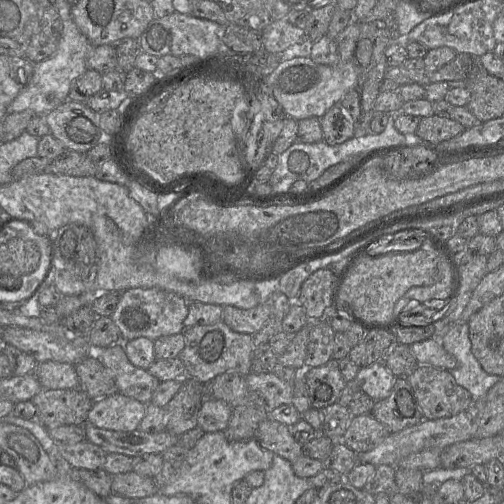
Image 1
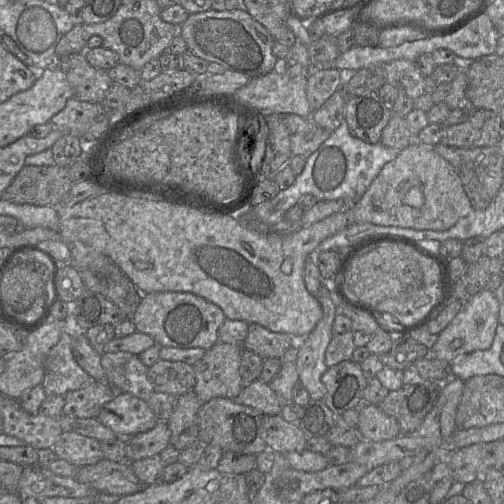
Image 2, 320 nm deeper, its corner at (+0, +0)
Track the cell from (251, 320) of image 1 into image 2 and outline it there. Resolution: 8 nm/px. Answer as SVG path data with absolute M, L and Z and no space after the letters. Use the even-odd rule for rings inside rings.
M251 323L242 348L251 350L263 359L267 359L279 358L285 350L295 344L296 339L288 334L272 332L259 324Z

